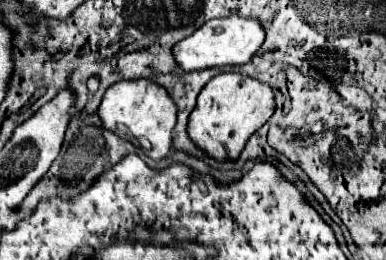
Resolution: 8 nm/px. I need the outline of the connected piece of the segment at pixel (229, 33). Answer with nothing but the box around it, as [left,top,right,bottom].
[172,16,264,72]

